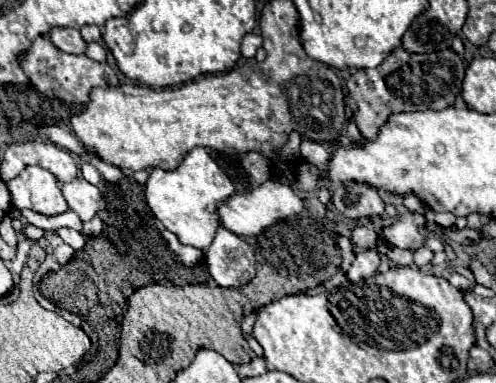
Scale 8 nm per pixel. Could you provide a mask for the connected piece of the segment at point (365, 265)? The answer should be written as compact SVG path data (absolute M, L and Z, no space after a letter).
M364 249L364 251L356 253L356 259L354 259L352 267L348 269L348 279L358 281L358 279L372 277L376 273L378 265L380 265L378 251L376 249Z

